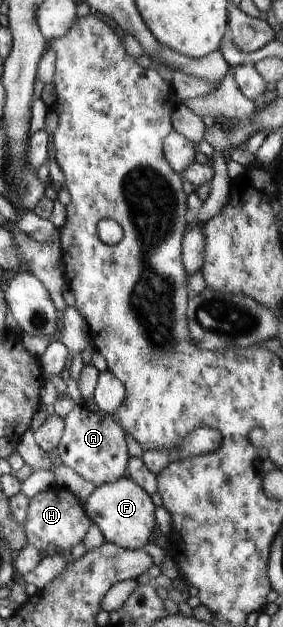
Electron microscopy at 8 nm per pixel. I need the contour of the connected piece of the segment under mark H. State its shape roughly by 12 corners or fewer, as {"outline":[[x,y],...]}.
{"outline":[[67,489],[29,499],[26,545],[69,555],[91,520]]}

